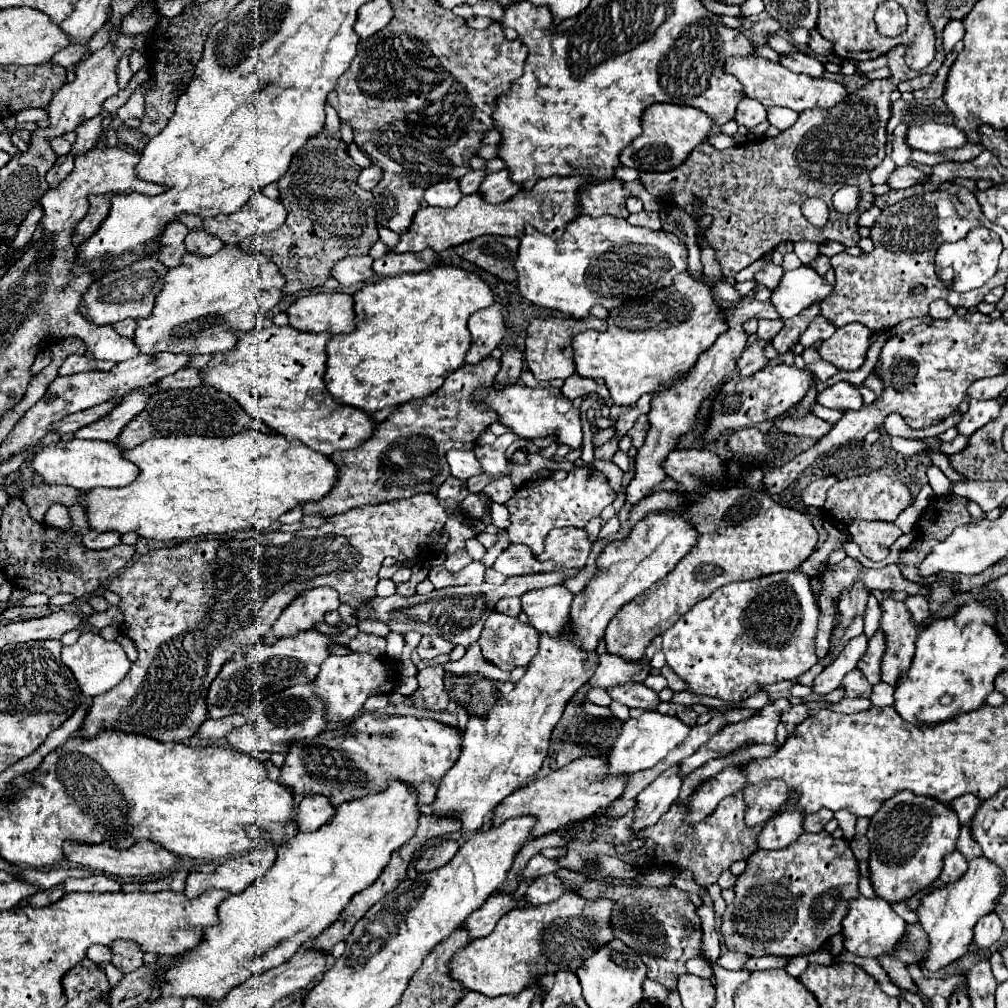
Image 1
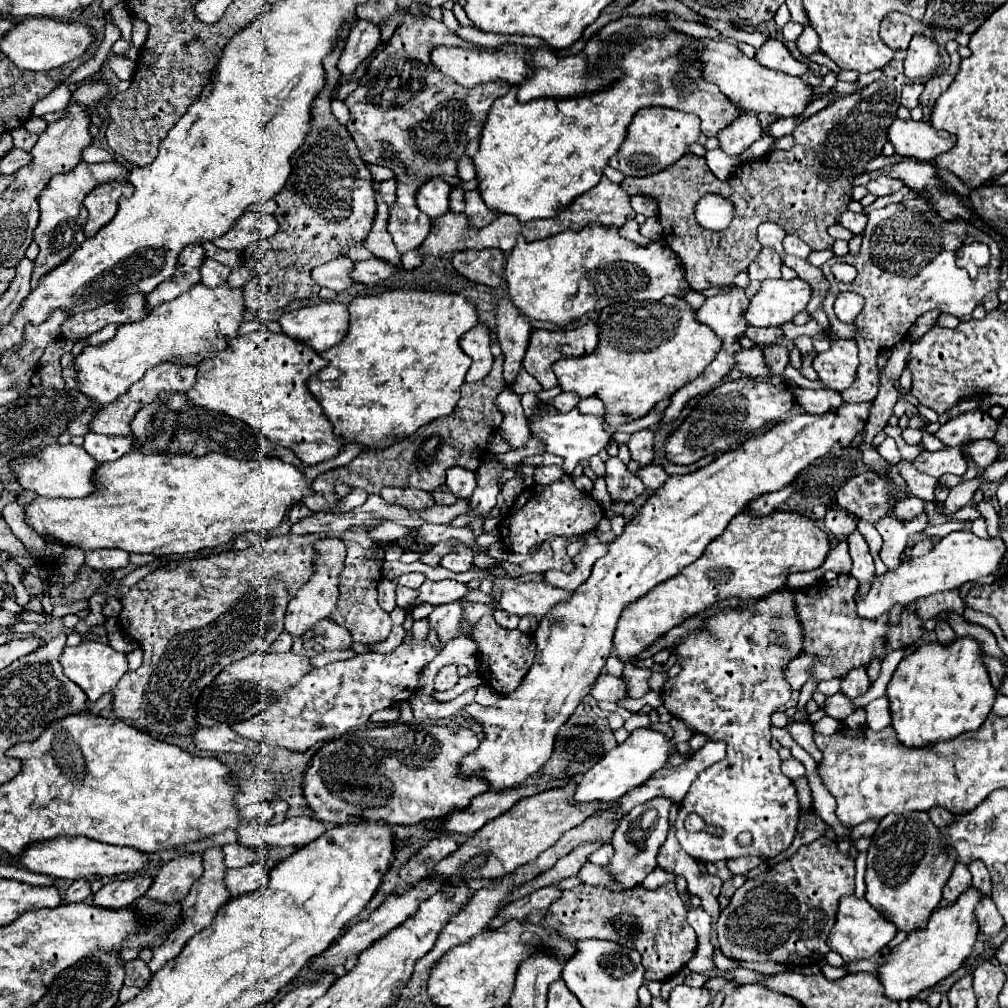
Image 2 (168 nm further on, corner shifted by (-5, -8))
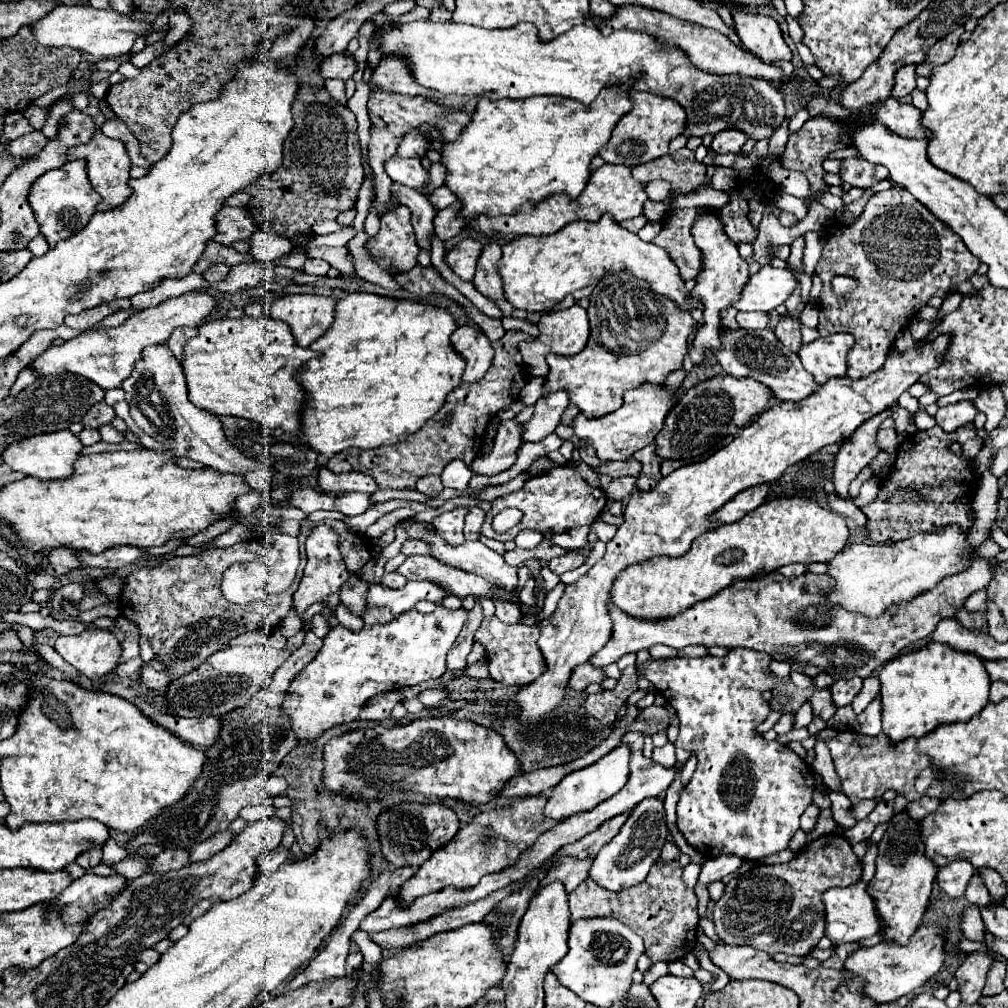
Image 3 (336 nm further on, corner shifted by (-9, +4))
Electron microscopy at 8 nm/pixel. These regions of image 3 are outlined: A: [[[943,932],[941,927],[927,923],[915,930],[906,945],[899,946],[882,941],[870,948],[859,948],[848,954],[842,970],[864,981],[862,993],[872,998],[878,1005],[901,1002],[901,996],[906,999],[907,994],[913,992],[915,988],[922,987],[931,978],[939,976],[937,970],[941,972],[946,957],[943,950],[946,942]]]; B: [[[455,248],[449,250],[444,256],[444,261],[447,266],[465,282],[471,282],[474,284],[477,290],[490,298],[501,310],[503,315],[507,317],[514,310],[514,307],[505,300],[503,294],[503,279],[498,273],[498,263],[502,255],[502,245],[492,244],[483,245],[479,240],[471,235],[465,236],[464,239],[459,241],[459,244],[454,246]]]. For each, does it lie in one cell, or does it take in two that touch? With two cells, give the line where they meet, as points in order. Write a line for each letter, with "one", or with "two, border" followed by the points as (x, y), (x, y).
A: one
B: two, border (484, 246), (476, 259), (472, 281)

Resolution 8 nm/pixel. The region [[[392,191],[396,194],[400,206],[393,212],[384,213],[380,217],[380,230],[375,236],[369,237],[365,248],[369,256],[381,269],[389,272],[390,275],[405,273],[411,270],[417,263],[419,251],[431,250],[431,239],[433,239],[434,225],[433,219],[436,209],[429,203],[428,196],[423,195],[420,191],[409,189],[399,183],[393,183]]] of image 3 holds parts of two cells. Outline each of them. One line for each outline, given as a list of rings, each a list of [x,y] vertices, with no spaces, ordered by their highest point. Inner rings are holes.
[[[393,183],[392,191],[396,194],[400,205],[406,206],[410,211],[410,222],[412,222],[420,251],[430,251],[431,239],[435,234],[433,219],[436,209],[429,203],[428,196],[399,183]]]
[[[406,206],[384,213],[380,217],[379,233],[369,237],[365,244],[371,259],[390,275],[405,273],[418,265],[416,258],[420,249],[410,221]]]

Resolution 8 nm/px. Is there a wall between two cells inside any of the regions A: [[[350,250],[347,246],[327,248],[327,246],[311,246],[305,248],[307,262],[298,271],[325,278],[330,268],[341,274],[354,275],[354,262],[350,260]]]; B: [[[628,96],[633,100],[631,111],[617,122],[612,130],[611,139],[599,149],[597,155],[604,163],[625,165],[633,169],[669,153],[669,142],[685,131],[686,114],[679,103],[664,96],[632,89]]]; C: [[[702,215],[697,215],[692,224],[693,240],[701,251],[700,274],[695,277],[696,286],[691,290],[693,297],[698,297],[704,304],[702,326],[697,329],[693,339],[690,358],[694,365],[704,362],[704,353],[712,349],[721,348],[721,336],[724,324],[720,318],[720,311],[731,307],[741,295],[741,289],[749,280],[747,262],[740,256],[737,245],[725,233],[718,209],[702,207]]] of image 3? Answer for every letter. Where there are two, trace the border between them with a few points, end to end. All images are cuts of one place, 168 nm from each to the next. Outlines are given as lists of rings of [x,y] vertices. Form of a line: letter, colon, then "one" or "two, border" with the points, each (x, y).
A: two, border (308, 259), (323, 259), (332, 267)
B: one
C: one

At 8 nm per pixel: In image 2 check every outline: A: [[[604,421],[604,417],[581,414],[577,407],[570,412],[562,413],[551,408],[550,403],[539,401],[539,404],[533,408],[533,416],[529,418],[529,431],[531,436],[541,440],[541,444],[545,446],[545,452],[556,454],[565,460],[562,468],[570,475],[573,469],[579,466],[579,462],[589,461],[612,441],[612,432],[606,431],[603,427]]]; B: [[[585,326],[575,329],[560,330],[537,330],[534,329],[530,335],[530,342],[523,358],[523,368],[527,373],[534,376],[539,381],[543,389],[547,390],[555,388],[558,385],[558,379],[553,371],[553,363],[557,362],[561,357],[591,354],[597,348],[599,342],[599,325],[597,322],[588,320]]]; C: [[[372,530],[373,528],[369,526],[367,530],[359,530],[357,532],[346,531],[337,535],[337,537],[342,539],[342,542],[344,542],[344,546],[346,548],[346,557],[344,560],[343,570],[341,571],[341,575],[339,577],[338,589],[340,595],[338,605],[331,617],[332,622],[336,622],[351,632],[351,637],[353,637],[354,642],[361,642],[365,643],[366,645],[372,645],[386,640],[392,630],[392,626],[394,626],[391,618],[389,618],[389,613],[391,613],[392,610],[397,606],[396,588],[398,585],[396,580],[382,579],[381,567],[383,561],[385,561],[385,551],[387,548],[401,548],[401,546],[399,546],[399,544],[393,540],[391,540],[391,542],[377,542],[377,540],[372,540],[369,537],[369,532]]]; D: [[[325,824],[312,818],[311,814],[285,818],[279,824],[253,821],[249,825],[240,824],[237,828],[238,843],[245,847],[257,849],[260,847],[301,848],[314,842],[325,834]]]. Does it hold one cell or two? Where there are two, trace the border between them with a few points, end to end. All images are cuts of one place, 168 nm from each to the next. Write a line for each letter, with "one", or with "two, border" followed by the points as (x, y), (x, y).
A: one
B: one
C: two, border (381, 578), (376, 586), (377, 602), (388, 613)
D: one

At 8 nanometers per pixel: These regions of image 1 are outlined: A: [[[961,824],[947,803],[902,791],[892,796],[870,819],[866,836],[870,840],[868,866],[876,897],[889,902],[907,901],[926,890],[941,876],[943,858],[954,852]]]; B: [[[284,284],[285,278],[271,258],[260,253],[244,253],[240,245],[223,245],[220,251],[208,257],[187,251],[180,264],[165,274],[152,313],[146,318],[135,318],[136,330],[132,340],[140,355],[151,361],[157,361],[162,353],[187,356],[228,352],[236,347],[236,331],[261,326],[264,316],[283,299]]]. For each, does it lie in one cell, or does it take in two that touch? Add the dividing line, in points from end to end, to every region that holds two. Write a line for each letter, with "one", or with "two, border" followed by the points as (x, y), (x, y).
A: one
B: one

